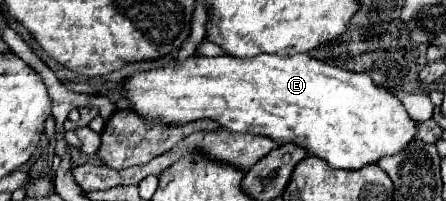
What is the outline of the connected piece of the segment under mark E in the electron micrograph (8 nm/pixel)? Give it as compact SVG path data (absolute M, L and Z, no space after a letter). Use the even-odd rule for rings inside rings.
M259 54L255 58L233 58L233 56L217 56L217 58L207 58L207 56L191 56L187 58L187 62L183 64L177 64L177 60L169 62L169 66L163 66L163 68L157 68L157 70L151 70L151 72L141 72L141 74L135 74L133 78L129 78L125 82L125 96L133 102L133 110L137 114L141 114L143 118L147 120L161 120L161 122L175 122L175 124L185 124L185 122L193 122L193 120L199 120L199 118L211 118L215 120L217 124L229 128L231 132L251 132L251 134L263 134L263 136L269 136L281 144L299 144L303 148L307 148L309 154L313 156L319 156L323 160L327 160L327 164L331 168L341 168L341 170L361 170L363 166L369 166L369 164L377 164L381 158L385 156L393 156L397 152L401 152L411 140L415 140L417 136L417 122L407 114L405 106L399 102L397 96L393 96L389 90L385 90L383 86L375 86L373 80L367 76L367 74L355 74L355 72L347 72L347 70L341 70L337 66L331 66L331 64L325 64L321 60L315 60L311 58L309 54L295 54L295 56L273 56L273 54Z

